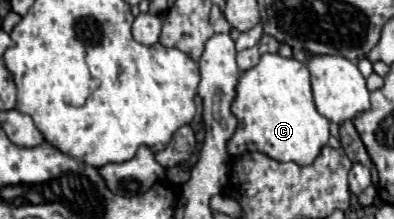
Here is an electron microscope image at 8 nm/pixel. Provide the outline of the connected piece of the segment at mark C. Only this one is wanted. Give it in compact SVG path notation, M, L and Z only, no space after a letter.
M266 53L260 57L256 67L242 73L236 91L232 111L238 117L238 129L228 143L230 157L238 157L246 151L258 151L276 161L310 165L328 143L328 119L316 111L310 89L310 73L304 63L280 57L278 53Z

